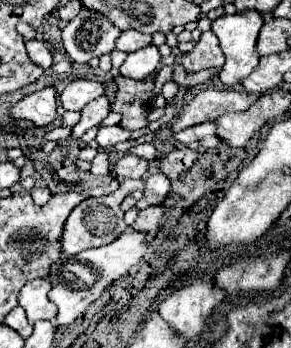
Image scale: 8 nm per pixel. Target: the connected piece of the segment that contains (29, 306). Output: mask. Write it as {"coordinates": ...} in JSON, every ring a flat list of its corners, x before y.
{"coordinates":[[47,278,31,280,27,286,23,286,19,294,19,306,27,312,29,324,35,324,37,320,51,320,57,316,57,306,47,298,51,290,51,282]]}

